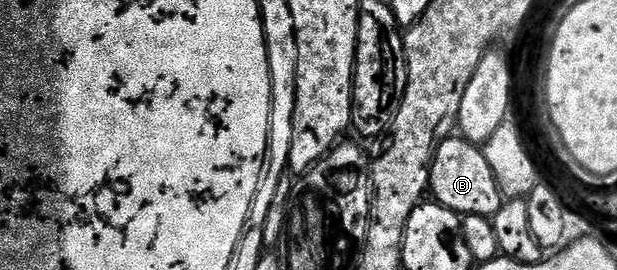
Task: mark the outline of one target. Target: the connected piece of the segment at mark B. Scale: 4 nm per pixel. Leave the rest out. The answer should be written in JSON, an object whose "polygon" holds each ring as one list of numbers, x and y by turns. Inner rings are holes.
{"polygon":[[459,135,443,139,430,164,429,190,433,200,460,215,493,218,502,207,504,196,483,150]]}

